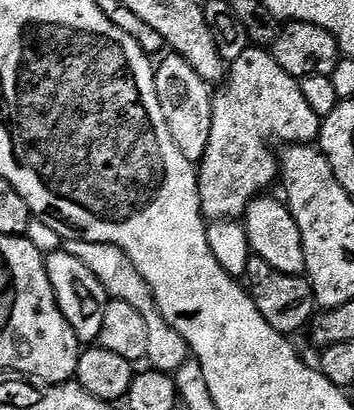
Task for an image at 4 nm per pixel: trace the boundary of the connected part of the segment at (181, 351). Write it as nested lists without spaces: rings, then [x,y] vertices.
[[[65,240],[63,248],[64,251],[70,252],[75,258],[79,258],[79,262],[83,262],[83,266],[90,268],[95,274],[95,278],[99,278],[99,282],[105,288],[105,292],[108,293],[110,299],[128,302],[131,306],[135,306],[135,310],[139,310],[144,321],[147,322],[148,354],[146,361],[148,365],[154,371],[176,373],[191,356],[189,343],[167,323],[157,309],[149,284],[133,265],[131,258],[127,256],[125,251],[116,248],[114,244],[100,244],[99,242],[87,242],[86,240]]]

